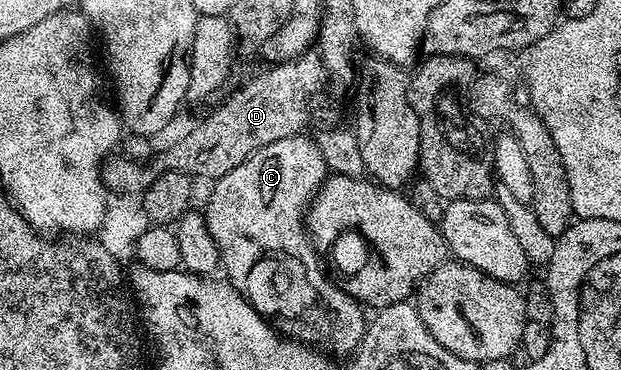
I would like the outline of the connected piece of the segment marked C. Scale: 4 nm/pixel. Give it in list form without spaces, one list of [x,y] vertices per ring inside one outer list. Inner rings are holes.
[[[301,133],[294,137],[282,137],[282,141],[274,141],[274,145],[258,149],[258,153],[246,157],[238,169],[230,169],[230,173],[211,184],[212,196],[203,213],[210,233],[220,247],[221,256],[232,255],[228,247],[232,247],[232,239],[236,239],[240,231],[252,231],[252,243],[260,239],[260,247],[288,247],[288,251],[300,251],[300,247],[304,247],[310,238],[306,230],[306,208],[330,174],[322,149],[318,149],[315,138],[308,136],[307,139],[306,136]]]

